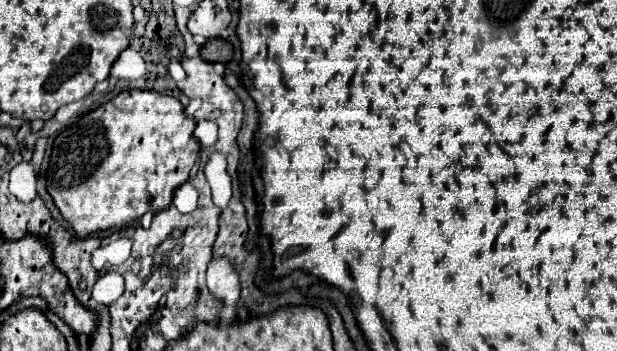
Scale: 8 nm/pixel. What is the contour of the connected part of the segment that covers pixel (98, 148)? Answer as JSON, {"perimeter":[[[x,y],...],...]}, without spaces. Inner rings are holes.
{"perimeter":[[[125,90],[55,136],[45,172],[47,192],[79,238],[113,226],[129,226],[149,210],[169,208],[175,188],[189,180],[199,154],[193,130],[195,120],[185,116],[177,98]]]}

